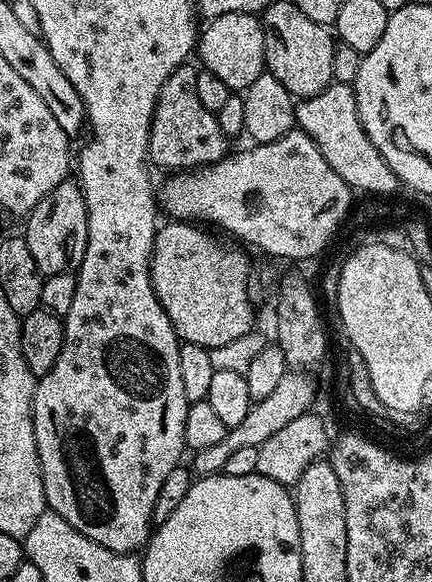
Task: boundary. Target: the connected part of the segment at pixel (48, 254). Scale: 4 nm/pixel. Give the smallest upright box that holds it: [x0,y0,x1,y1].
[25,179,89,277]

